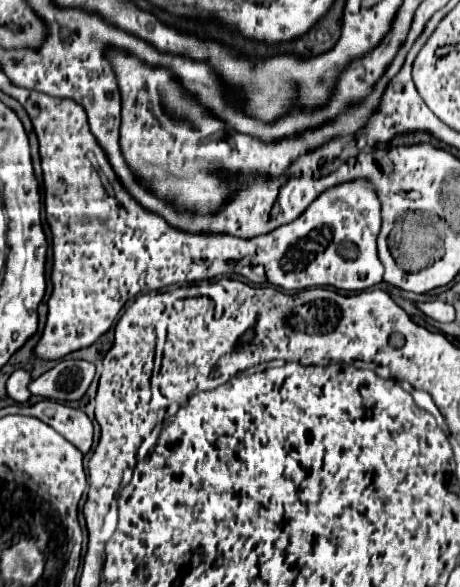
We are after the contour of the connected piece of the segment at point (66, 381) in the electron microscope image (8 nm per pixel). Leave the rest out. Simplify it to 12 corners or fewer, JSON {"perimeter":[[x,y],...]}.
{"perimeter":[[62,359],[30,383],[30,393],[78,401],[94,363]]}

